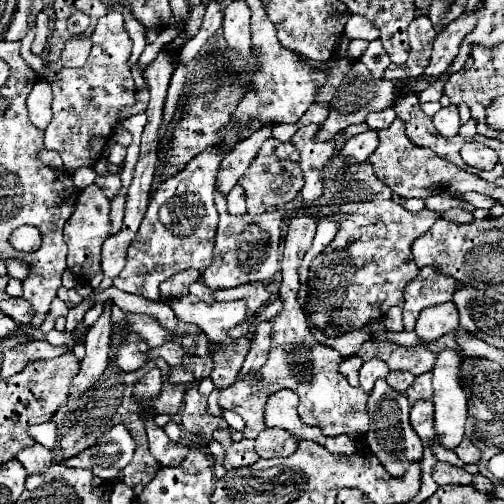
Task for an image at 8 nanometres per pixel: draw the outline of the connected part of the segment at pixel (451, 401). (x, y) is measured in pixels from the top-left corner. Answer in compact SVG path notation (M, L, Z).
M444 349L436 355L436 363L432 369L432 385L434 385L434 409L436 409L436 433L440 437L440 445L446 449L454 449L464 439L464 423L466 423L466 393L460 385L460 361L462 355L456 349Z

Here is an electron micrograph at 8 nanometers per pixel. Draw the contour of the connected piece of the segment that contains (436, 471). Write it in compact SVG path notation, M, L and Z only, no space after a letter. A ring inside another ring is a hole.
M440 461L432 469L432 477L438 485L470 485L474 479L474 475L470 475L468 471Z

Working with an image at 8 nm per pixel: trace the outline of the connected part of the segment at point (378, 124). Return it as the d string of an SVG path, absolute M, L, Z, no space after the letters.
M390 107L390 109L384 109L384 111L380 111L380 113L372 113L372 115L368 115L366 123L368 123L370 129L380 131L380 129L386 129L394 119L396 119L396 113L394 113L394 109Z

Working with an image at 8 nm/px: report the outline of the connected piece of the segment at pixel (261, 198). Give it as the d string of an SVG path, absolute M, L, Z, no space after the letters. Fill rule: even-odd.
M268 139L260 147L256 159L248 167L248 171L240 177L240 187L246 193L246 203L248 203L248 213L250 215L262 215L266 211L276 211L276 209L286 209L300 189L304 187L304 175L300 169L300 153L292 141L278 141L278 139Z

